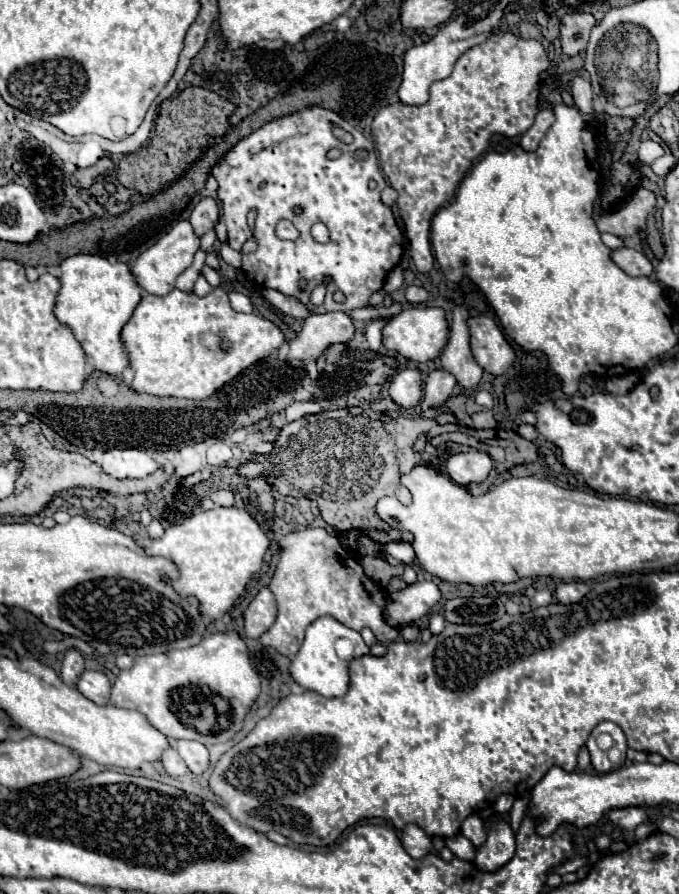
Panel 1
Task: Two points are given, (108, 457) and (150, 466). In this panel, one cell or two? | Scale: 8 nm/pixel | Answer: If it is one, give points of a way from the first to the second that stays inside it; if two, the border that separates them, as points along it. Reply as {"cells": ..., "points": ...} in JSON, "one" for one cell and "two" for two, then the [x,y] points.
{"cells":"one","points":[[111,460]]}

